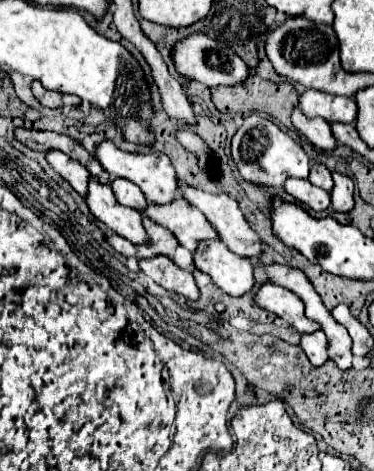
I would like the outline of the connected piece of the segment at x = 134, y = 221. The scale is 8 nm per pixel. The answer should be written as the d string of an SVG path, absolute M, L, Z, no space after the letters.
M97 178L89 180L89 196L87 196L87 206L91 214L101 220L105 226L109 226L115 234L127 238L133 244L147 244L147 232L143 230L143 216L137 210L131 210L127 206L121 206L113 190L105 184L99 184Z

